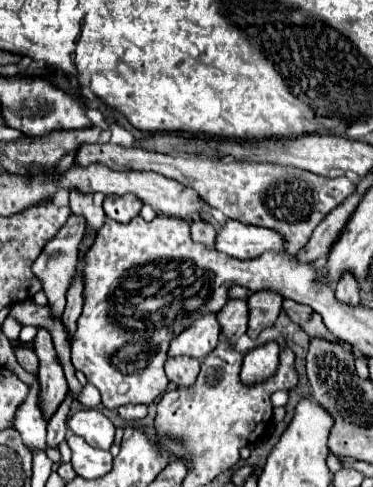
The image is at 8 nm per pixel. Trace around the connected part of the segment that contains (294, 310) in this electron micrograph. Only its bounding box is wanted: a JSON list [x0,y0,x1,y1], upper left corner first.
[283,299,337,341]

